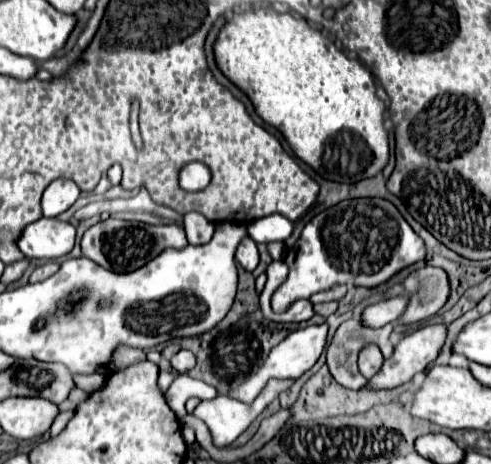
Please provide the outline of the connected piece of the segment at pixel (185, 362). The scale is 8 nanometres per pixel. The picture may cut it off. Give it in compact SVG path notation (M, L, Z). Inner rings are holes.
M181 349L181 351L179 351L177 355L173 355L173 359L171 359L171 365L173 365L179 373L191 371L191 369L195 367L195 363L197 363L195 355L193 355L191 351L187 351L187 349Z

